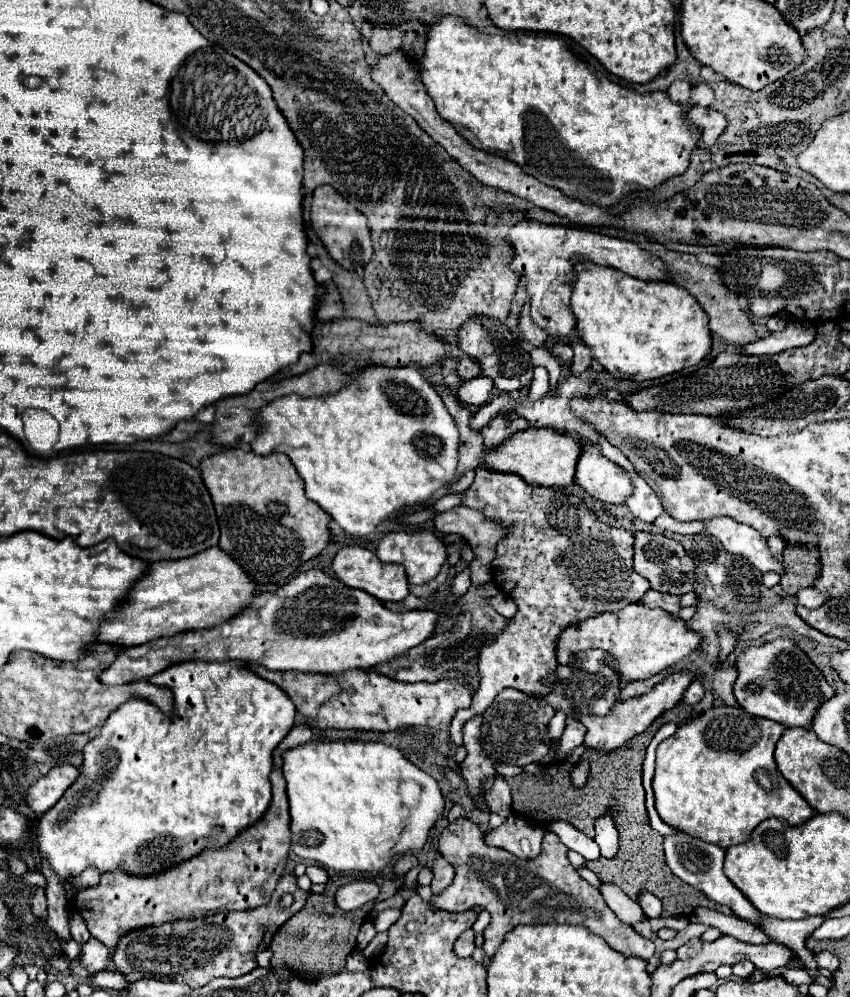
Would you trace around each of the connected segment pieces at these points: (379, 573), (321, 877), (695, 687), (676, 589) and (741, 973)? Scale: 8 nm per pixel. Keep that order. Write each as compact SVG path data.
M360 546L342 548L334 558L334 572L336 572L338 580L342 580L346 586L364 590L364 592L376 596L380 602L386 602L386 600L402 602L408 596L406 570L400 564L384 564L384 562L380 562L374 552L370 552L366 548L360 548Z
M308 864L308 868L306 868L306 876L312 880L312 884L324 884L324 882L328 882L328 874L326 874L326 870L320 868L320 866L316 866L316 864Z
M694 680L694 682L686 688L686 692L684 692L684 700L686 700L688 704L700 702L702 696L704 696L704 684L698 682L698 680Z
M634 532L634 538L636 538L636 542L634 542L634 570L650 582L652 590L682 596L694 588L696 566L680 542L676 542L664 534L648 534L648 532Z
M742 960L732 966L732 973L738 977L747 978L755 970L755 966L749 960Z

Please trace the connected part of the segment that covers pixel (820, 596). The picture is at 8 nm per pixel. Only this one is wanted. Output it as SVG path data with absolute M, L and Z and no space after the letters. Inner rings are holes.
M804 588L804 590L798 592L798 604L806 606L808 610L820 608L822 604L826 604L826 600L830 600L830 596L820 592L818 588Z

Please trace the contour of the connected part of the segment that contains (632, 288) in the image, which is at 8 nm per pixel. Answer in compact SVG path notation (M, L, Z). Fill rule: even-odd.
M582 262L576 266L576 284L572 292L572 310L578 318L578 334L592 348L594 358L618 378L634 378L634 380L654 380L666 374L680 372L682 368L694 366L702 362L710 348L712 336L708 330L708 316L702 312L702 306L676 284L648 284L636 280L616 268L598 266L592 262Z

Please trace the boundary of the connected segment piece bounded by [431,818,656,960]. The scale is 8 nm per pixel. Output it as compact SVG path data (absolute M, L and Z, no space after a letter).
M466 818L448 824L440 836L438 850L454 866L456 876L452 884L431 902L436 908L446 912L466 912L472 906L482 906L492 914L492 922L484 930L484 952L488 958L494 956L504 936L518 924L578 924L586 926L590 932L602 936L616 952L624 956L638 956L648 960L654 956L654 942L636 934L636 930L616 918L616 914L606 906L602 894L578 876L570 864L566 852L568 848L558 840L556 834L546 832L542 852L532 860L516 860L510 852L496 850L484 844L484 836L478 826Z

